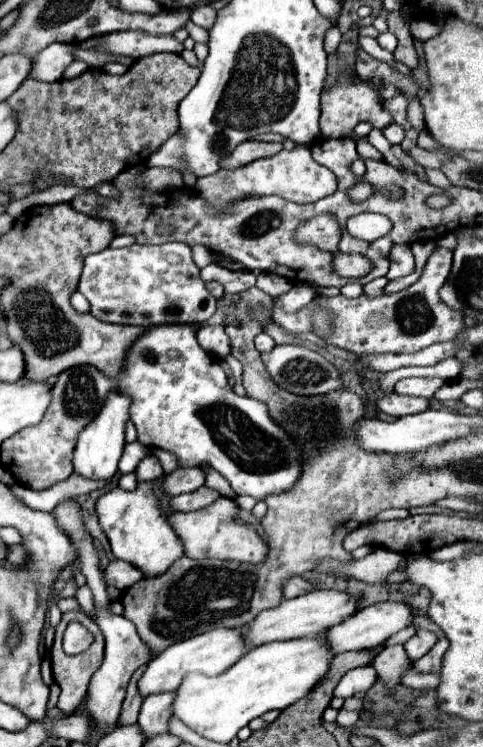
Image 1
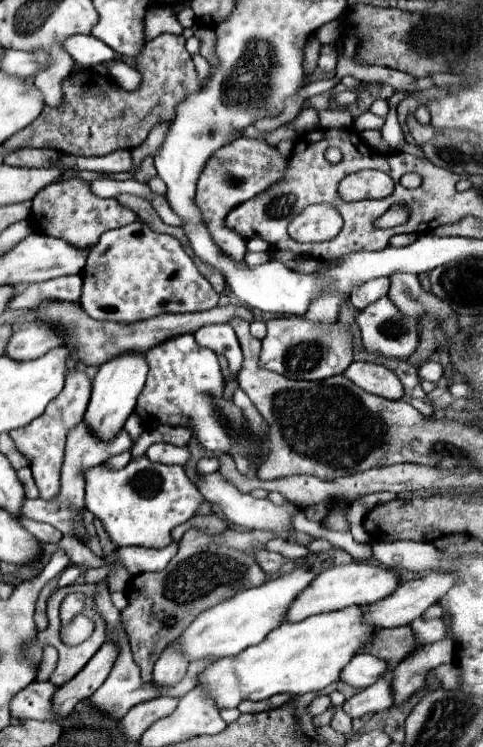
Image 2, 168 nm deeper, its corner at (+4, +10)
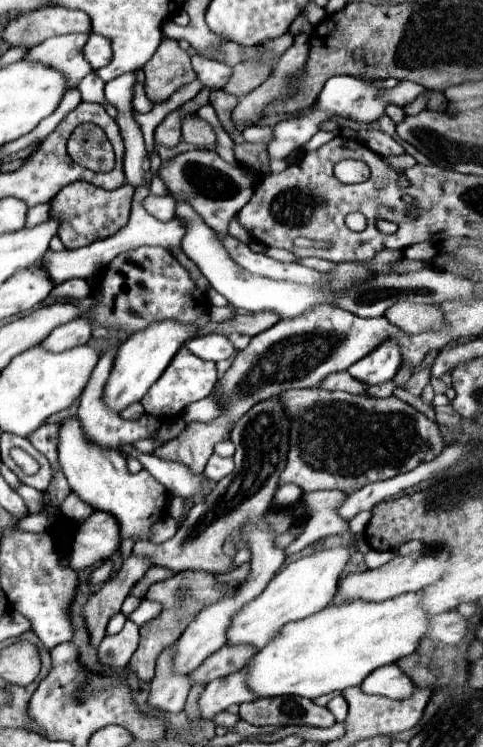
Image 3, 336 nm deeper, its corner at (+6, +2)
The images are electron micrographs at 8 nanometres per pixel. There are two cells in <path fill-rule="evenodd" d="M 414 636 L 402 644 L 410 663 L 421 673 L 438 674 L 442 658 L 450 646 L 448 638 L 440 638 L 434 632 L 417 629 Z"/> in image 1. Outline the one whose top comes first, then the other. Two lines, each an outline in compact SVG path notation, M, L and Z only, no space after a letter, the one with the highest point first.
M417 629L416 631L412 638L402 644L410 663L425 656L425 653L431 650L432 646L438 641L434 632L425 629Z
M440 638L437 643L432 646L431 650L425 653L425 656L412 662L414 669L421 673L438 674L442 664L442 658L447 653L449 646L450 642L448 638Z

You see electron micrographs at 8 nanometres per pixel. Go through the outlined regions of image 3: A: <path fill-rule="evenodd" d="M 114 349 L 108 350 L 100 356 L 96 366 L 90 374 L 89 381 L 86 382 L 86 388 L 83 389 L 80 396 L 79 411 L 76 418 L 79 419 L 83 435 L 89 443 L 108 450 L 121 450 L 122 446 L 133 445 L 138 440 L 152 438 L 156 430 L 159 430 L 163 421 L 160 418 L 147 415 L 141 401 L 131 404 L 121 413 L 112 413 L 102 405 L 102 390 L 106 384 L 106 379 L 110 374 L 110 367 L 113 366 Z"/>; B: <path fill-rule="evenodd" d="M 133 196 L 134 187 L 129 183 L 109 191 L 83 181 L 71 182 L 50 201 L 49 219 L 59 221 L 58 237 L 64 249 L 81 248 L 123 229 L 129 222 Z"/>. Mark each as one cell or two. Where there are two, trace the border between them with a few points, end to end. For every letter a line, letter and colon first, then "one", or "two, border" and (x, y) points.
A: two, border (120, 413), (125, 419), (137, 419), (144, 413)
B: one

